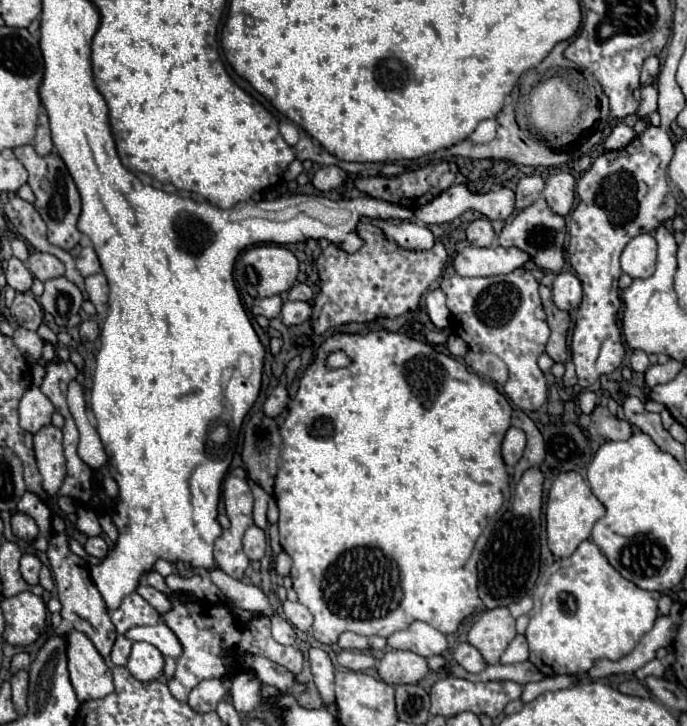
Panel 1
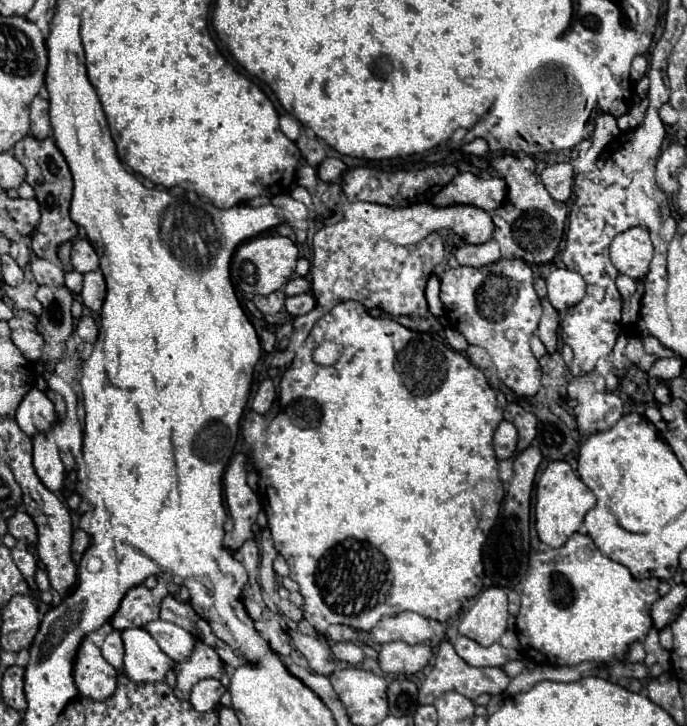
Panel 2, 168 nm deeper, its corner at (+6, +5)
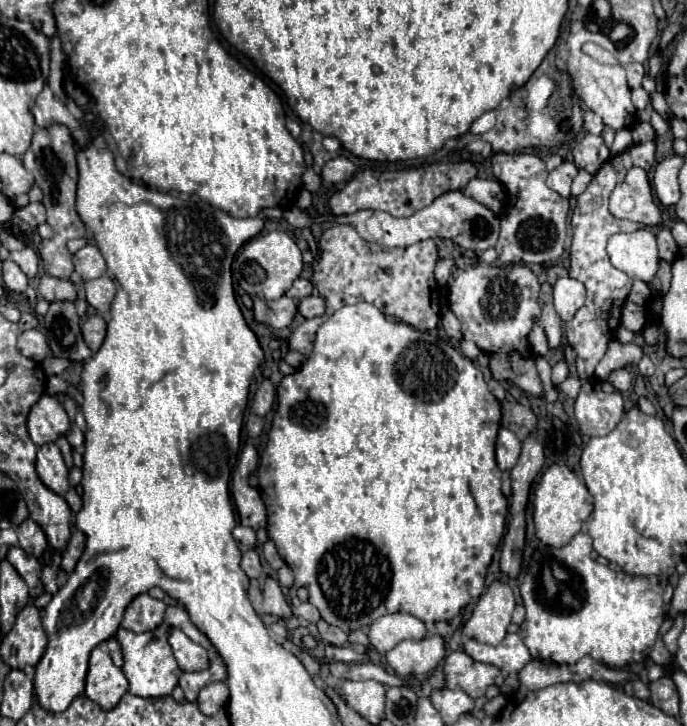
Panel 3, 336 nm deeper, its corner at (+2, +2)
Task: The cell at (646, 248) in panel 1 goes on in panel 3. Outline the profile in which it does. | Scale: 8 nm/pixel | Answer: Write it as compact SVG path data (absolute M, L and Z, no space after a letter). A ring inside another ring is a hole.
M651 229L613 235L609 239L607 253L611 257L611 263L633 281L639 279L651 283L659 269L657 243Z

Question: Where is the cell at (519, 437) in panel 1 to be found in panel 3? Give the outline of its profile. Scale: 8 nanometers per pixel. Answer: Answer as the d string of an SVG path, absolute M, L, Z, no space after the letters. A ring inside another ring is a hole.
M501 429L497 437L497 465L501 471L513 469L521 455L521 441L515 437L513 431Z

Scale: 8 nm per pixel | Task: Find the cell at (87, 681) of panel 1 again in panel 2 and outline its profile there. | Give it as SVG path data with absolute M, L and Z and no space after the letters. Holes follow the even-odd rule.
M83 638L81 646L77 648L73 660L73 678L79 694L93 700L107 698L117 686L115 668L101 656L101 650L89 638Z

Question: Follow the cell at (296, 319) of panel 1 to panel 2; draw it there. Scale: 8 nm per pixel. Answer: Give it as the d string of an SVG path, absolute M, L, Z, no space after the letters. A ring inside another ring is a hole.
M297 294L285 300L285 312L289 316L299 316L309 312L315 306L315 298L311 294Z

